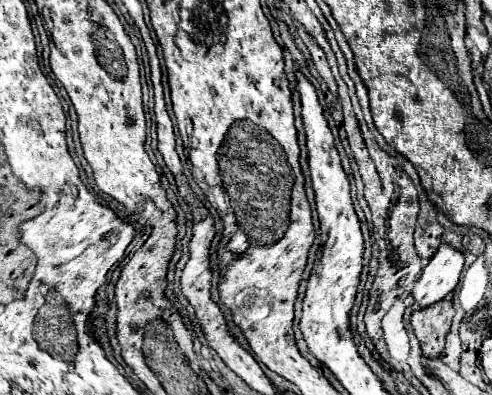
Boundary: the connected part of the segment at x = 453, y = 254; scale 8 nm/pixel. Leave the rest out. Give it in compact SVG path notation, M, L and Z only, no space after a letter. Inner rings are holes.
M442 244L422 270L414 284L412 296L418 308L426 308L434 302L444 300L446 294L454 292L464 268L464 254L448 244Z

